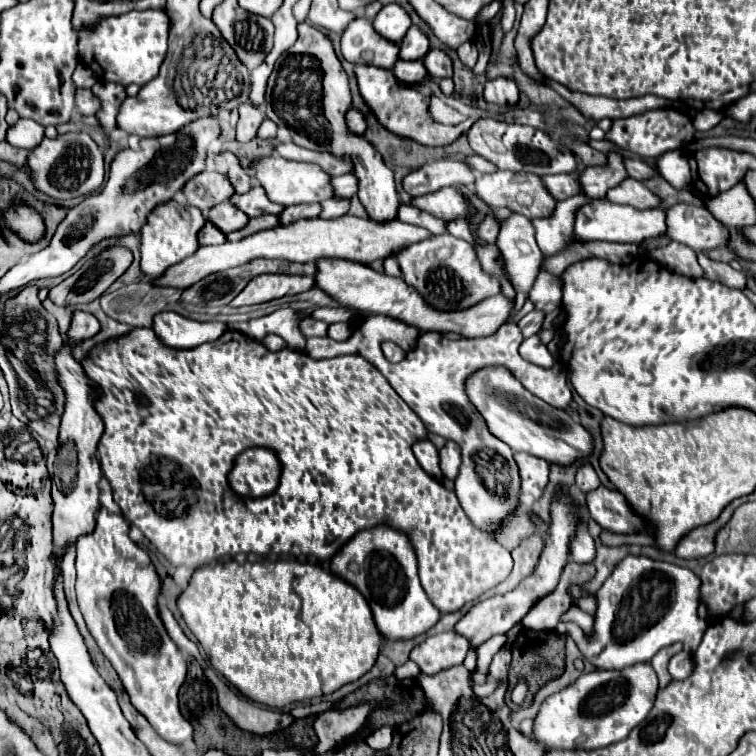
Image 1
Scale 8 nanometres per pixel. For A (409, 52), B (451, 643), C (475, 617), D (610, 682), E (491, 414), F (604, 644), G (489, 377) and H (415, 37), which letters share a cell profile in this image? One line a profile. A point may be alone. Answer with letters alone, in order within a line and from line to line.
A H
B
C
D
E G
F

